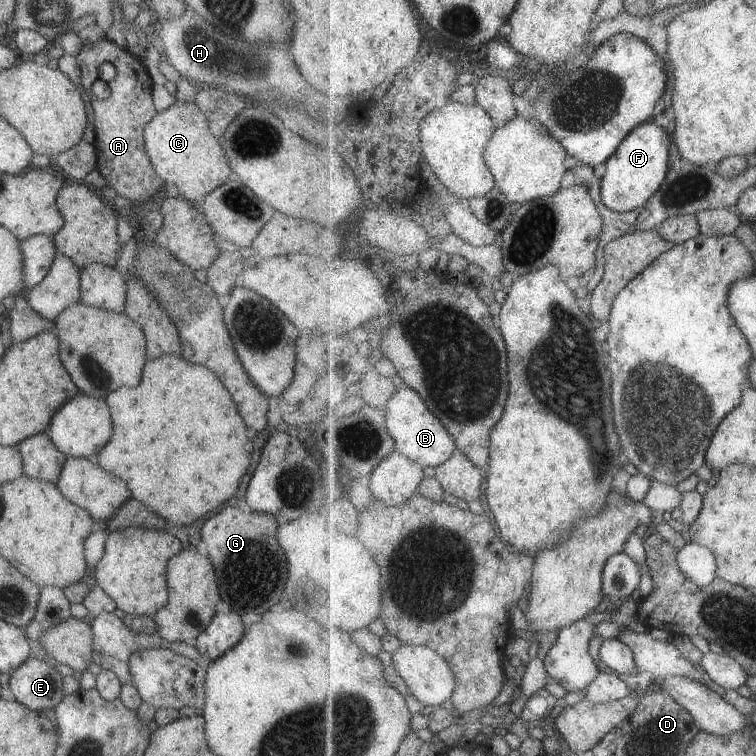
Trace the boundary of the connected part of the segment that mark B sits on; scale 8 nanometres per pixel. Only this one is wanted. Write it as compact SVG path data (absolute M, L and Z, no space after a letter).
M407 384L402 385L389 399L385 409L388 430L396 440L397 452L423 466L432 468L436 468L452 458L458 448L454 436L439 420L438 415L429 408L424 397L414 388L409 387Z

